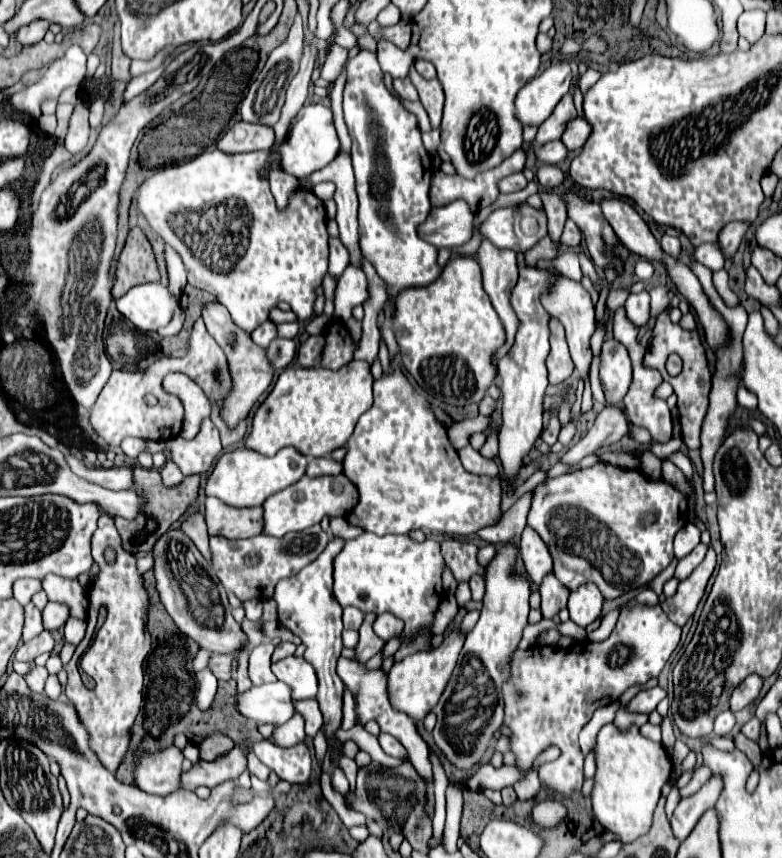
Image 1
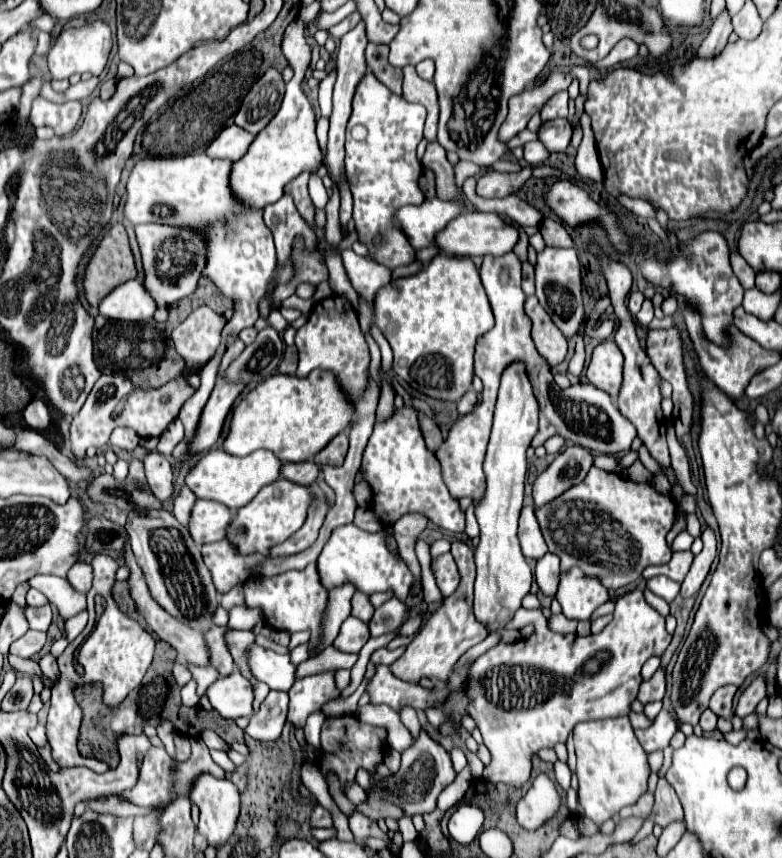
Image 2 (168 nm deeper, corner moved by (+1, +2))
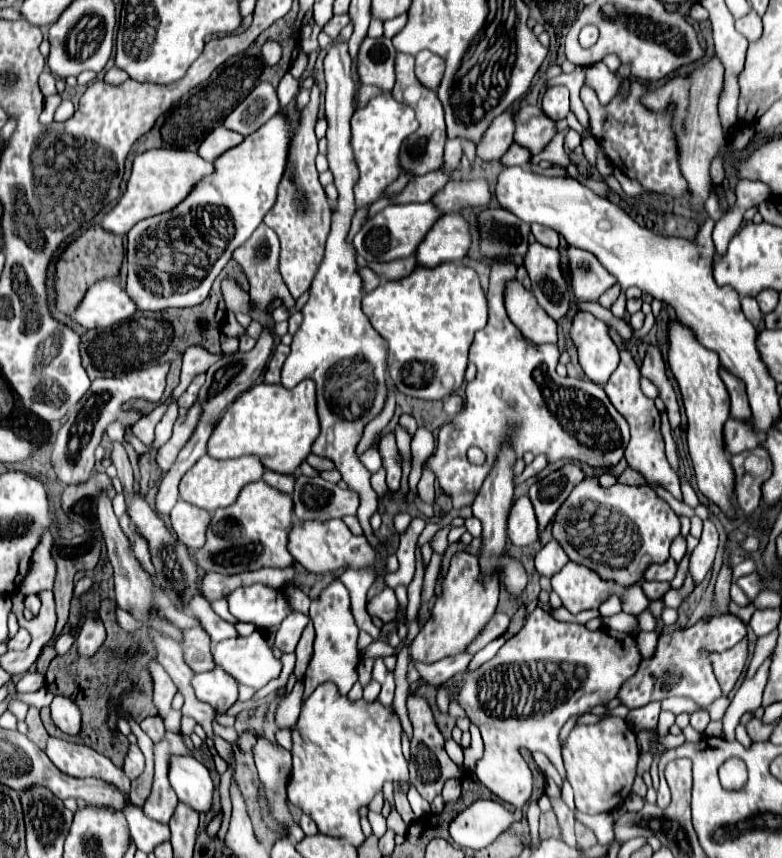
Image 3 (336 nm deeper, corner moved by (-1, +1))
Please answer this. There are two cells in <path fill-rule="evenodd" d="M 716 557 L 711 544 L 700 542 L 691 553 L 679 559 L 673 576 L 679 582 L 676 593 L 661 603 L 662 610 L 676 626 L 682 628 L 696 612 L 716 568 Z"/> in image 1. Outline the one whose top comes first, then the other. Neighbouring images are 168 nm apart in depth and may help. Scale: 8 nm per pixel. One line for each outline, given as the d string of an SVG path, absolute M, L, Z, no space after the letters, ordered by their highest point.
M700 542L699 545L696 545L696 547L692 549L691 553L679 559L673 577L676 578L678 582L686 580L686 577L689 577L690 573L702 563L708 547L709 545Z
M709 544L702 563L690 573L689 577L686 577L686 580L679 582L673 597L666 598L661 603L662 610L676 626L682 628L696 612L696 607L704 596L708 579L716 568L716 557L714 548Z

